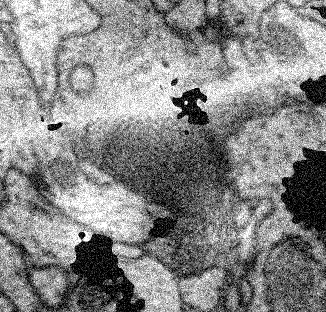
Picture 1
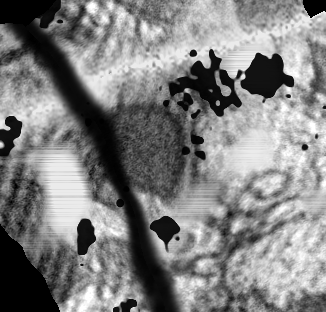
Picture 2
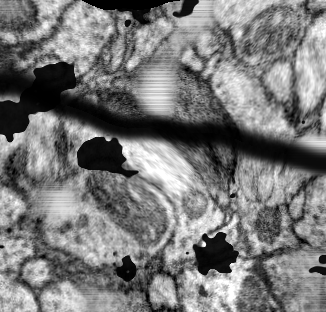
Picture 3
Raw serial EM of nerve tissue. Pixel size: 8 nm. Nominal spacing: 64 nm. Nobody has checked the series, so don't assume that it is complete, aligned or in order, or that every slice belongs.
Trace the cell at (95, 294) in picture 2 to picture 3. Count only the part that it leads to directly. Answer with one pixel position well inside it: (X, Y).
(2, 210)

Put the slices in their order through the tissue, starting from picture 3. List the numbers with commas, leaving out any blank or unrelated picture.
3, 1, 2

